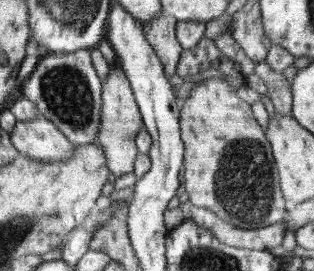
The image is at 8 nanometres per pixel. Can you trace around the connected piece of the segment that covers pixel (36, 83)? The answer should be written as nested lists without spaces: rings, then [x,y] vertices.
[[[90,49],[64,54],[49,52],[39,60],[28,79],[22,83],[22,94],[38,107],[39,114],[54,123],[73,145],[96,141],[102,106],[102,83],[90,58]]]

